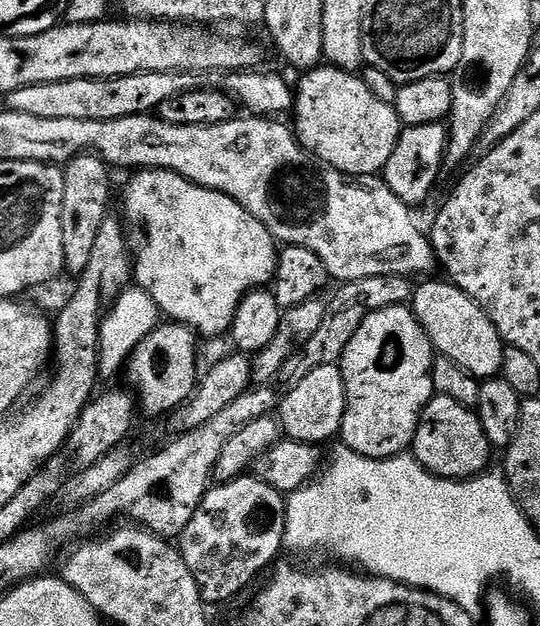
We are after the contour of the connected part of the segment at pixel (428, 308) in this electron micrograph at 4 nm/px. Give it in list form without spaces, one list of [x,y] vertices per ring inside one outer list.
[[[433,280],[422,281],[425,283],[414,289],[411,309],[423,332],[427,332],[434,351],[442,358],[455,360],[455,364],[459,364],[459,368],[466,370],[473,378],[484,380],[498,377],[507,343],[499,336],[495,324],[491,324],[487,312],[483,312],[483,308],[479,308],[479,304],[475,304],[467,292],[452,282],[429,281]]]

